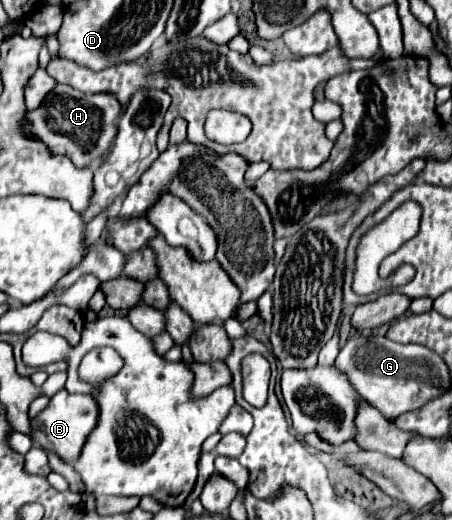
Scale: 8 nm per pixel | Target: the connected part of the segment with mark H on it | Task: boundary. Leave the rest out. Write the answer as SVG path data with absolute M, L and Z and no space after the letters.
M57 84L41 102L39 108L29 110L25 116L25 124L23 124L23 134L29 138L37 138L41 140L53 154L61 154L67 156L77 168L97 168L103 158L111 152L113 148L113 140L117 136L117 118L123 112L121 102L115 98L115 94L111 92L99 92L99 94L83 94L79 90L75 90L69 84Z

